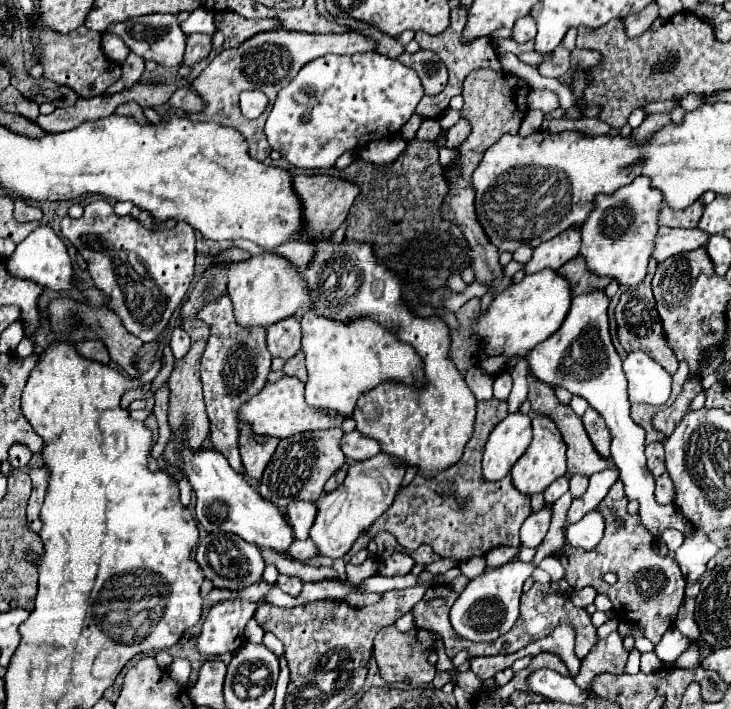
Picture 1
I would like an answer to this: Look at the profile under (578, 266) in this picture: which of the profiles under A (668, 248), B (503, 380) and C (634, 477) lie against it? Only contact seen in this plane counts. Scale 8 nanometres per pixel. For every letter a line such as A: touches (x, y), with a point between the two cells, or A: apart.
A: apart
B: apart
C: touches (588, 291)

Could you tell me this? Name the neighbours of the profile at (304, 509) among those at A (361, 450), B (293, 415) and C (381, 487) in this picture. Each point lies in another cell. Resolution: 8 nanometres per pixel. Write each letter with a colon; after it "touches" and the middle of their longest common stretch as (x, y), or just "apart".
A: apart
B: apart
C: touches (314, 521)

